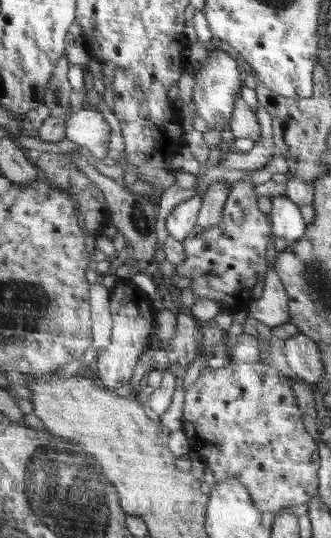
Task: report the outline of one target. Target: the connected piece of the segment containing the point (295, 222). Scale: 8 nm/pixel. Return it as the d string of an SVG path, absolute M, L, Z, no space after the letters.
M276 195L271 202L270 218L273 219L275 236L282 237L287 244L298 240L307 227L299 206L285 195Z

